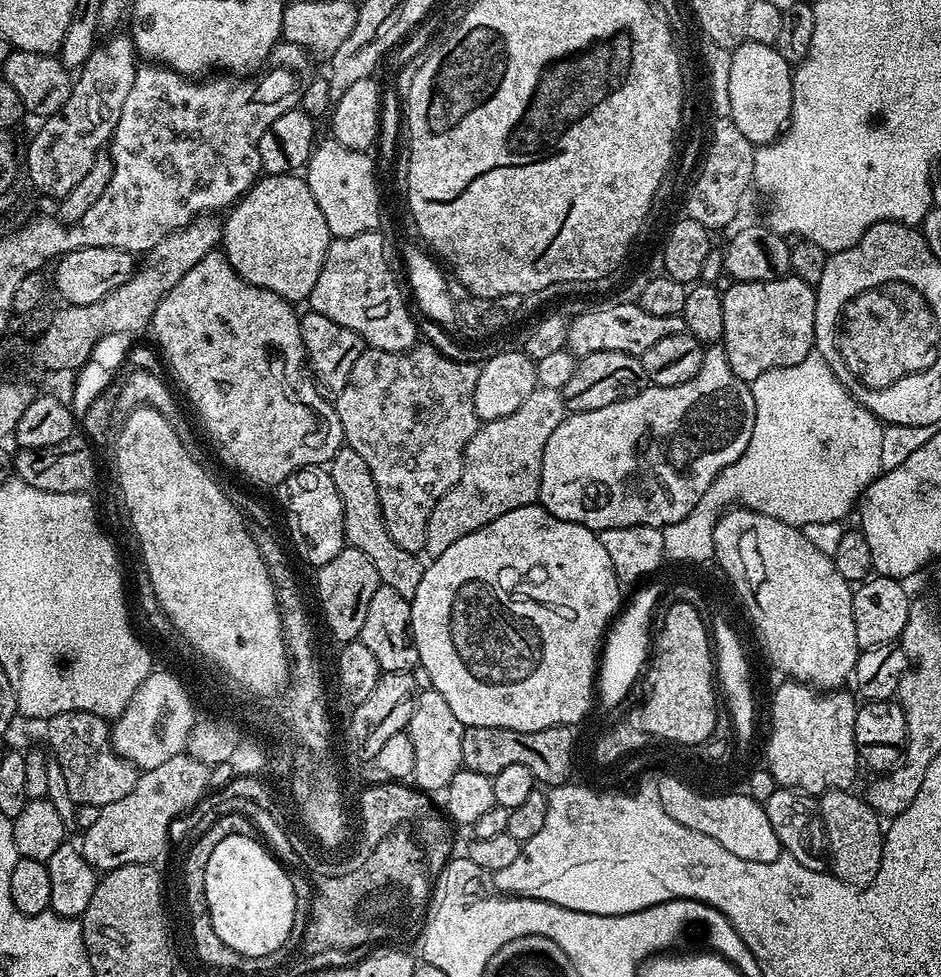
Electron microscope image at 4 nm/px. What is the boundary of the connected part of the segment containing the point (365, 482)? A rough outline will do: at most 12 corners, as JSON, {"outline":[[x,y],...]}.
{"outline":[[358,450],[326,465],[342,498],[347,547],[381,584],[411,601],[425,561],[402,550],[382,518],[378,486]]}

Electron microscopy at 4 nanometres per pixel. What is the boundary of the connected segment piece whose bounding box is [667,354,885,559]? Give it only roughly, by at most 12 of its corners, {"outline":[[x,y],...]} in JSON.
{"outline":[[819,354],[750,381],[754,434],[667,550],[733,506],[801,530],[882,471],[885,425]]}

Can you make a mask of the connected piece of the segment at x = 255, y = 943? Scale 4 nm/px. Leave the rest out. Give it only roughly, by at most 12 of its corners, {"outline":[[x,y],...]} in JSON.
{"outline":[[259,839],[206,862],[214,933],[240,955],[286,943],[293,877]]}

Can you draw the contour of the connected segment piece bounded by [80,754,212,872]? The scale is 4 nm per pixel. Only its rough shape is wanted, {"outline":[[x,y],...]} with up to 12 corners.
{"outline":[[187,754],[137,777],[83,831],[102,872],[149,864],[205,798],[212,768]]}

